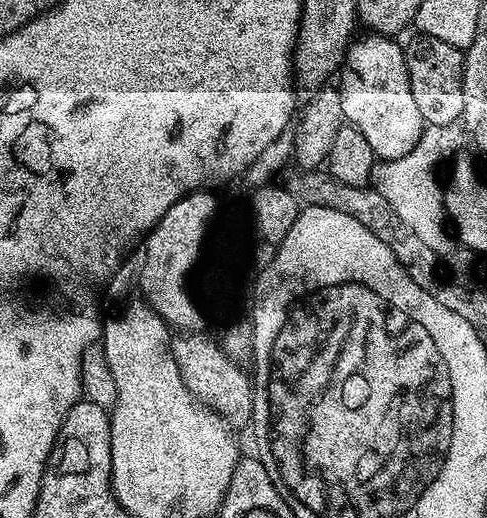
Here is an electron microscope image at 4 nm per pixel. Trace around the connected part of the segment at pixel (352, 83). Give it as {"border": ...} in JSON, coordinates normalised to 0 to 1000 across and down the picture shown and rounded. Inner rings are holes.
{"border":[[[807,73],[758,75],[766,77],[737,79],[739,75],[735,75],[731,81],[719,83],[713,102],[715,124],[698,141],[702,147],[696,176],[706,230],[723,245],[733,247],[737,259],[745,259],[745,266],[754,270],[754,282],[762,282],[768,303],[776,311],[789,313],[828,305],[828,297],[836,297],[836,290],[844,290],[852,282],[852,274],[860,274],[877,241],[860,220],[860,203],[852,199],[852,181],[844,181],[840,137],[832,125],[832,93],[825,87],[815,87],[817,79]]]}

